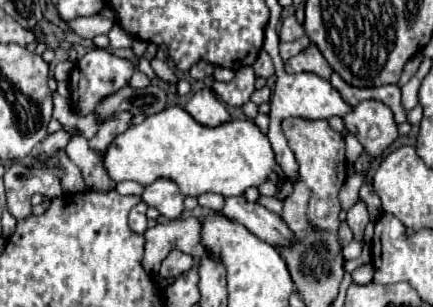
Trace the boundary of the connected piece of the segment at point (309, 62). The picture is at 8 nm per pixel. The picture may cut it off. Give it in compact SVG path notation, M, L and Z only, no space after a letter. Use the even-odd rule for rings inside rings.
M311 45L309 49L305 49L305 53L299 53L297 57L291 57L285 63L285 71L287 73L301 73L301 71L311 71L323 79L329 79L333 69L329 67L329 63L325 61L325 57L319 53L319 49L315 45Z

